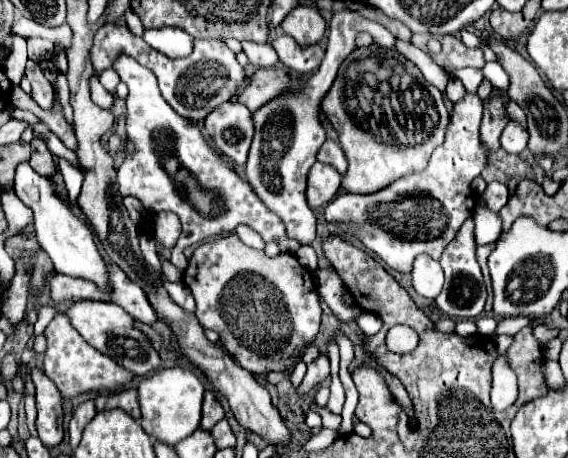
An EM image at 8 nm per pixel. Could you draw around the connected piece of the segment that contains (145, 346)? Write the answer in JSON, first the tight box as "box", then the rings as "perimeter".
{"box":[66,300,160,376],"perimeter":[[[80,300],[72,304],[66,310],[72,326],[80,332],[80,336],[92,344],[102,354],[110,356],[118,366],[130,370],[132,374],[146,376],[150,370],[156,370],[160,366],[160,354],[152,346],[150,338],[140,332],[134,326],[134,320],[128,312],[124,312],[120,306],[112,306],[108,302],[92,302],[92,300]]]}

